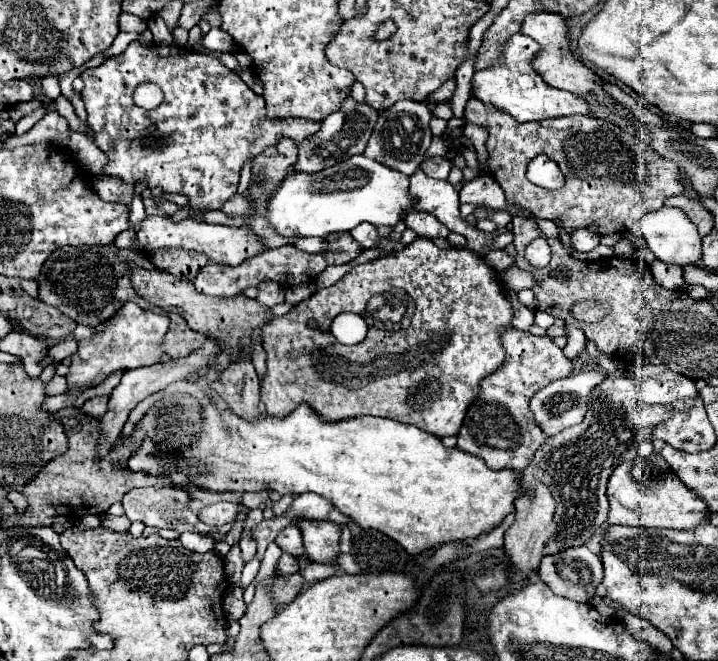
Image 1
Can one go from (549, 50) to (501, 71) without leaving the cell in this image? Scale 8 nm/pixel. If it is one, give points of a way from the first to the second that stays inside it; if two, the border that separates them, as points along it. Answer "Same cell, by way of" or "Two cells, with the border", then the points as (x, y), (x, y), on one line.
Two cells, with the border (521, 33), (530, 36), (540, 45), (540, 53), (533, 61), (533, 67), (536, 69), (536, 72), (540, 73), (544, 82), (560, 89)

